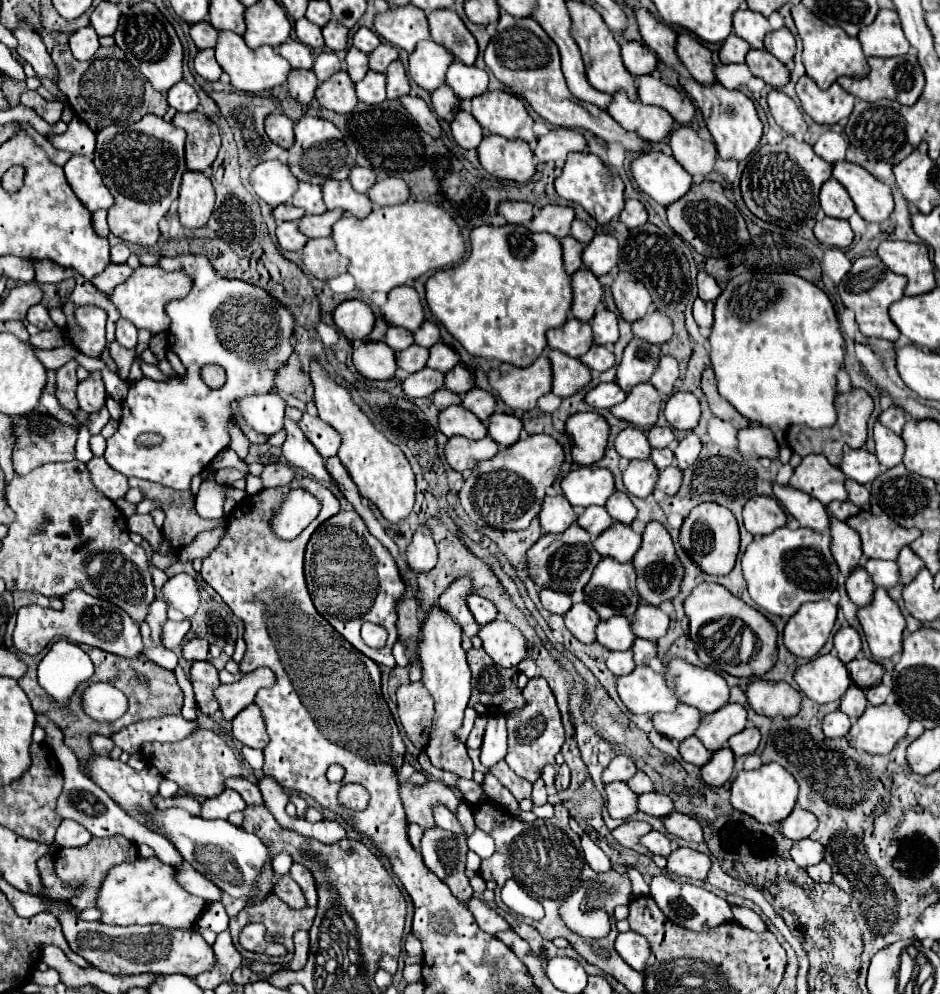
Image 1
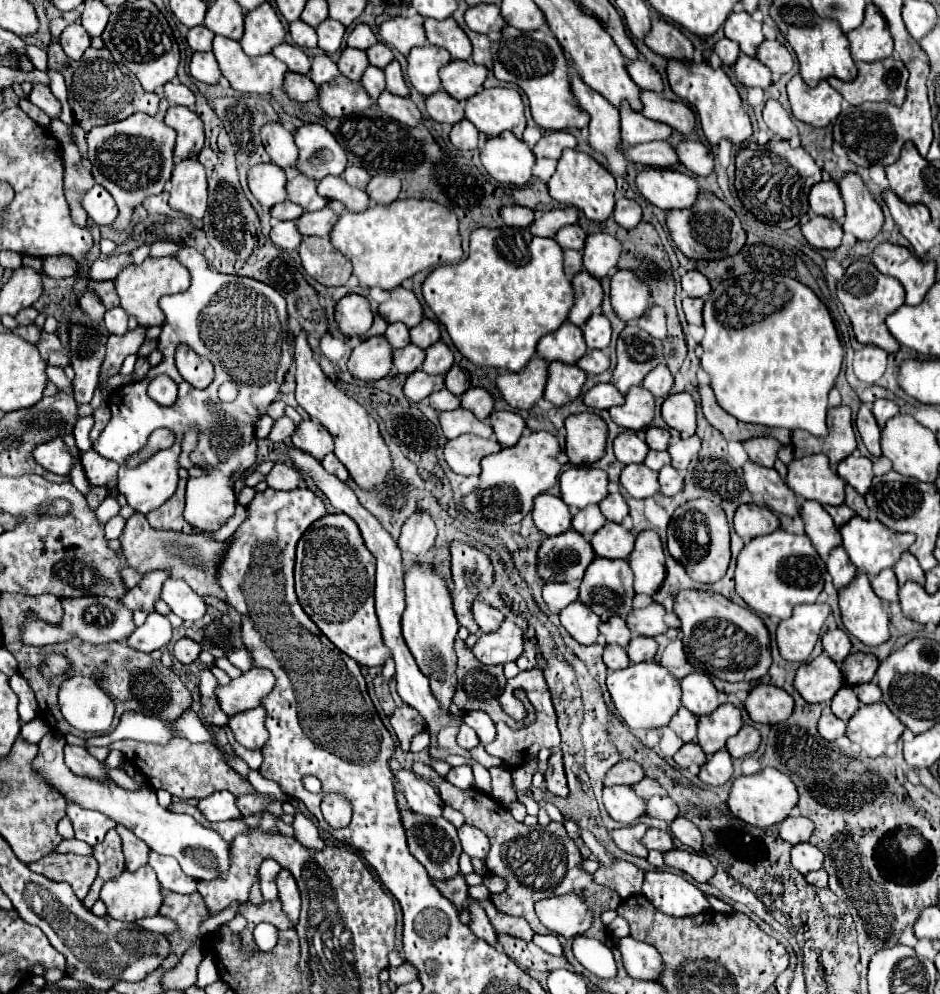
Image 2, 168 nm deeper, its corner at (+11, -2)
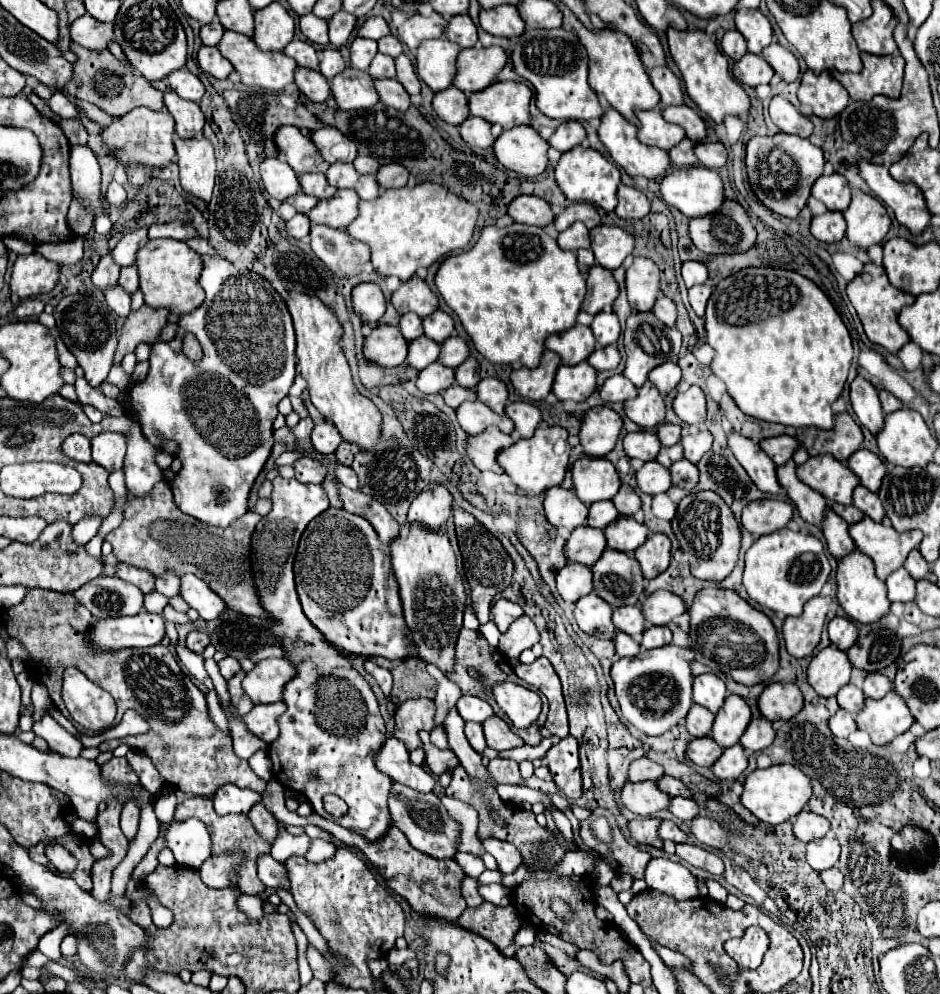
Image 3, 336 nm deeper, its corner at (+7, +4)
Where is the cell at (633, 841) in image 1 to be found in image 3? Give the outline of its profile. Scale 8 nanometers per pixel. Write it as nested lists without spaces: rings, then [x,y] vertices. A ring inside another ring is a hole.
[[[653,817],[629,821],[629,823],[627,823],[629,835],[631,835],[631,839],[637,841],[637,843],[645,843],[645,845],[651,845],[651,847],[661,849],[661,847],[663,847],[663,841],[661,841],[659,835],[657,835],[659,823],[661,823],[661,819],[653,819]]]

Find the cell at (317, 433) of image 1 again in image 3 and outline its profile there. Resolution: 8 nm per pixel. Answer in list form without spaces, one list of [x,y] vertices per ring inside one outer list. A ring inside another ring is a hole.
[[[329,421],[317,423],[315,429],[313,429],[311,439],[313,439],[315,451],[321,453],[321,455],[331,455],[331,453],[335,453],[337,445],[343,441],[341,435],[339,435],[339,431],[337,431],[337,427],[335,427],[333,423],[329,423]]]

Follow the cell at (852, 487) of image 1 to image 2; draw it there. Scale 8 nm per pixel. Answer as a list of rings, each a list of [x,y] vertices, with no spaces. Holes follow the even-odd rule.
[[[847,485],[847,497],[845,497],[845,505],[847,507],[851,507],[859,517],[863,517],[863,519],[869,519],[869,509],[867,509],[867,505],[865,505],[865,497],[863,495],[859,495],[851,485]]]

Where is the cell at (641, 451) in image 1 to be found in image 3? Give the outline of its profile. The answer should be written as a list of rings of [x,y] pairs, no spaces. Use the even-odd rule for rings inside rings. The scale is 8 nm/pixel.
[[[637,431],[627,433],[623,437],[623,447],[629,457],[637,457],[641,461],[653,461],[657,457],[657,451],[661,449],[661,443],[653,431]]]

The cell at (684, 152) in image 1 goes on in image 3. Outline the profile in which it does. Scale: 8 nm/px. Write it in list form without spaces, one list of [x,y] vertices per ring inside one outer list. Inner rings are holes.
[[[715,141],[715,143],[697,143],[695,145],[695,155],[699,159],[701,165],[705,165],[707,169],[719,169],[727,163],[727,149],[723,143]]]

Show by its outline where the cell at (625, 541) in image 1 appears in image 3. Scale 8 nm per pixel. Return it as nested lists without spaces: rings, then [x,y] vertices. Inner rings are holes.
[[[619,517],[613,523],[609,523],[603,533],[607,537],[607,547],[631,553],[641,543],[645,543],[649,529],[641,523],[637,523],[633,517]]]

